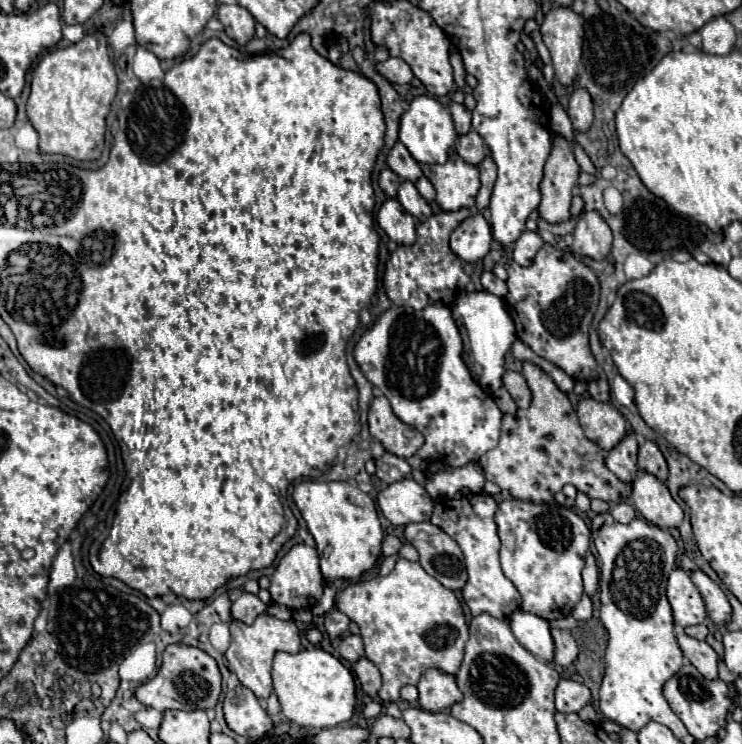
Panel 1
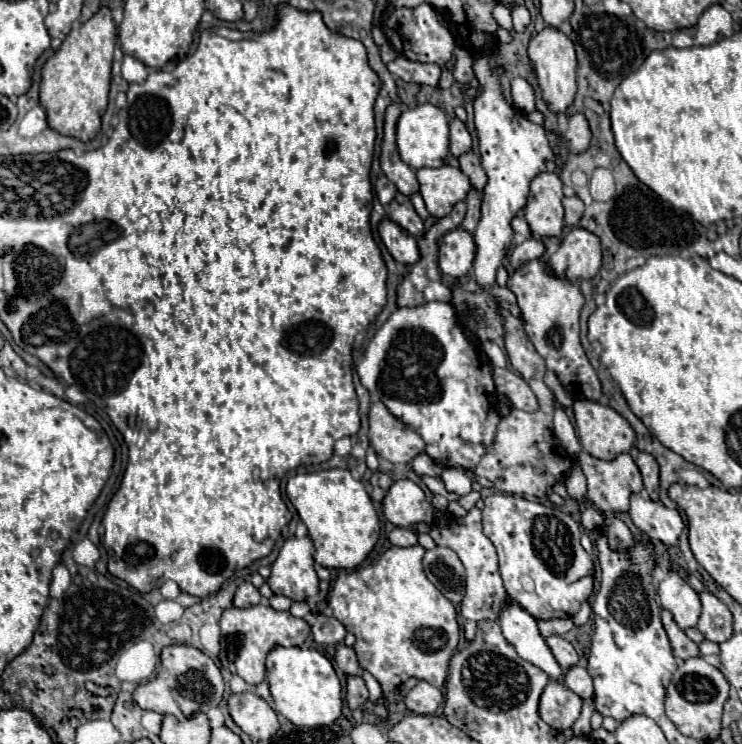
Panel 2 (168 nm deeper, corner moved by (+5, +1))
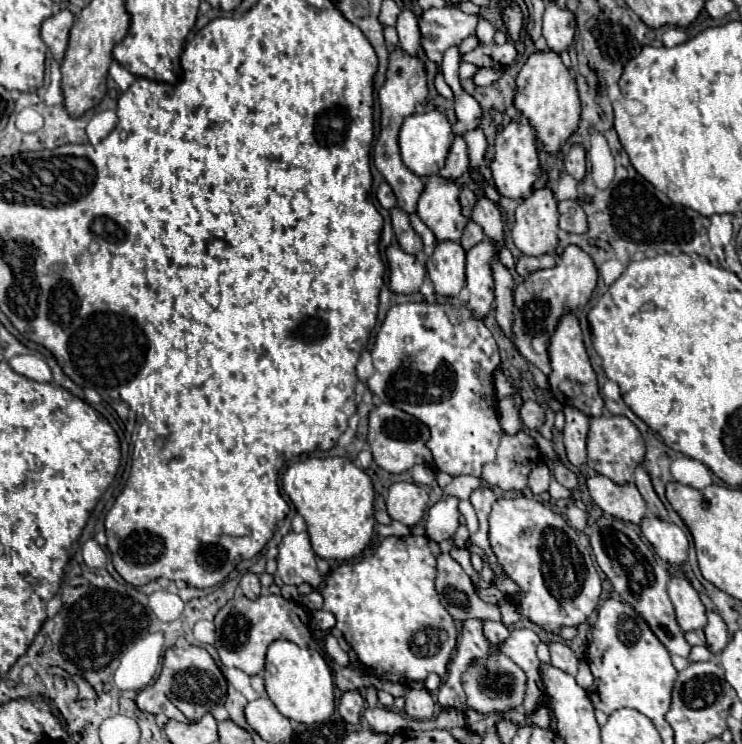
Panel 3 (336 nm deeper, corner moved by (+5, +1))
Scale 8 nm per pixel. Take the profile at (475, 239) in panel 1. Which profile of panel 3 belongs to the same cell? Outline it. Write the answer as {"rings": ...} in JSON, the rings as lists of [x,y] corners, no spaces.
{"rings":[[[458,242],[436,244],[426,272],[440,296],[458,296],[466,282],[466,252]]]}

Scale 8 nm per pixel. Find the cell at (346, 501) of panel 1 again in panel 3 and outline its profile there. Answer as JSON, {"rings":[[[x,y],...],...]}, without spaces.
{"rings":[[[310,456],[292,464],[282,486],[304,516],[316,556],[344,562],[358,556],[370,542],[374,530],[374,486],[370,476],[350,458],[316,458]]]}

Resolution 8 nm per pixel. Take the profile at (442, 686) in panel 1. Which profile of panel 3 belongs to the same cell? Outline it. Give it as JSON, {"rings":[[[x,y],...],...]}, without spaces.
{"rings":[[[408,690],[408,698],[406,698],[406,712],[408,716],[416,718],[416,720],[424,720],[424,718],[432,718],[434,714],[434,700],[430,696],[430,692],[424,690]]]}

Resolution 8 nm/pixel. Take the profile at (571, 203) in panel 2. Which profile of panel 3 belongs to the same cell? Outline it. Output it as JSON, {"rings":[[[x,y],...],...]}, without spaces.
{"rings":[[[564,200],[558,202],[558,212],[560,212],[560,228],[570,232],[570,234],[584,234],[588,230],[586,222],[586,212],[576,200]]]}

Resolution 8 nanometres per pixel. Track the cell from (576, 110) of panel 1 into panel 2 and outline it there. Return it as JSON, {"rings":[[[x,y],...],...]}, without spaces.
{"rings":[[[576,112],[568,118],[568,128],[564,138],[568,140],[568,146],[572,152],[584,152],[590,144],[590,126],[582,112]]]}

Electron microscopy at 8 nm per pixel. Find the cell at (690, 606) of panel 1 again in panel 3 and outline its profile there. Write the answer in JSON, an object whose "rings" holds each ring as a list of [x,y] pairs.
{"rings":[[[670,578],[668,596],[676,610],[676,620],[684,632],[700,630],[708,624],[706,608],[686,578]]]}

